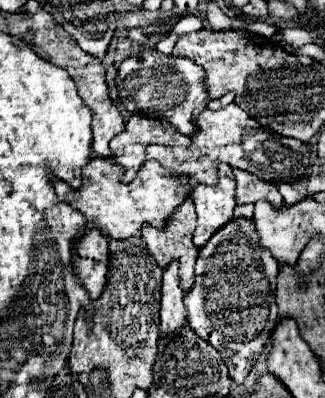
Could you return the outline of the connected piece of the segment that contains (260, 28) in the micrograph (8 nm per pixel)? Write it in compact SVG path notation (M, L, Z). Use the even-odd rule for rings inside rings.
M261 21L249 22L247 24L246 30L249 33L260 35L261 37L266 37L266 39L271 39L276 33L281 31L281 27L278 25L271 25Z

